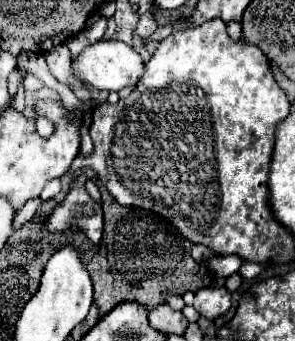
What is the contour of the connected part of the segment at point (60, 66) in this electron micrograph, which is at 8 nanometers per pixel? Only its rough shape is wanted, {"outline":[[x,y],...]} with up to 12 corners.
{"outline":[[65,44],[45,52],[51,74],[73,90],[79,100],[95,108],[95,100],[85,84],[71,72],[71,52]]}

